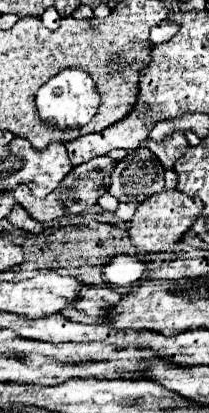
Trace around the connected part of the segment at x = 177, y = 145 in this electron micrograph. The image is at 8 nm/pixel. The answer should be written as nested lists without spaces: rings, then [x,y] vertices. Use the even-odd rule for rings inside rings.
[[[173,131],[167,139],[163,139],[163,141],[153,141],[153,139],[149,139],[149,141],[145,141],[143,143],[159,161],[161,161],[161,165],[165,167],[165,169],[171,169],[173,165],[175,165],[175,161],[185,153],[185,149],[187,149],[187,139],[185,139],[185,135],[183,135],[183,131]]]

